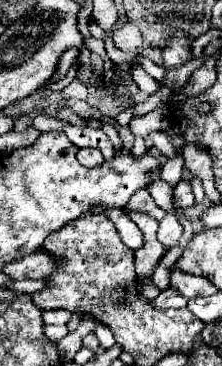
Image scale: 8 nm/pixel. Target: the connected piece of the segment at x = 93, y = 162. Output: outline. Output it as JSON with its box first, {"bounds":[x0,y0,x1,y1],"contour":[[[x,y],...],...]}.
{"bounds":[76,147,104,167],"contour":[[[84,147],[84,149],[78,149],[76,153],[76,159],[84,165],[84,167],[96,167],[104,161],[100,149],[92,149],[92,147]]]}

